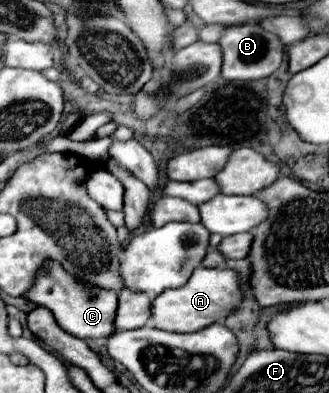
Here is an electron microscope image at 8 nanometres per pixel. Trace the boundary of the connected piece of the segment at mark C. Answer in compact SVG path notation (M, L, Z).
M56 262L46 264L48 272L40 272L34 288L26 294L28 300L32 300L36 306L44 306L50 312L54 312L56 322L70 334L78 338L108 338L116 332L114 316L118 308L118 294L108 292L96 286L86 286L82 282L76 282L70 274L64 274L64 268Z

